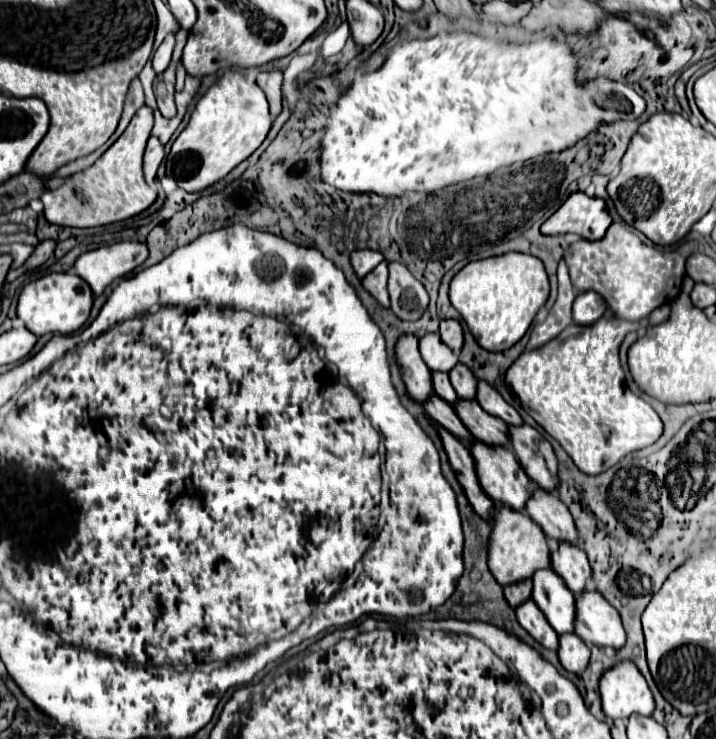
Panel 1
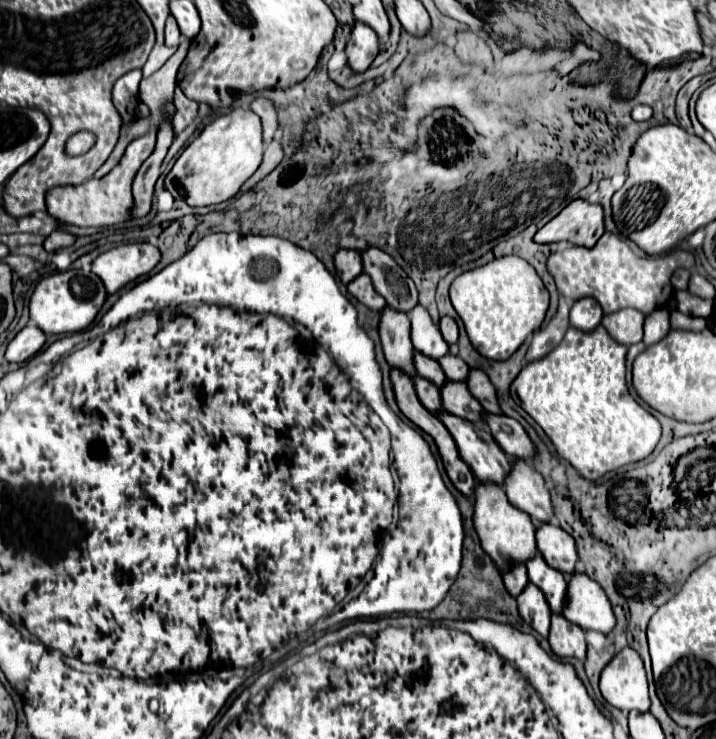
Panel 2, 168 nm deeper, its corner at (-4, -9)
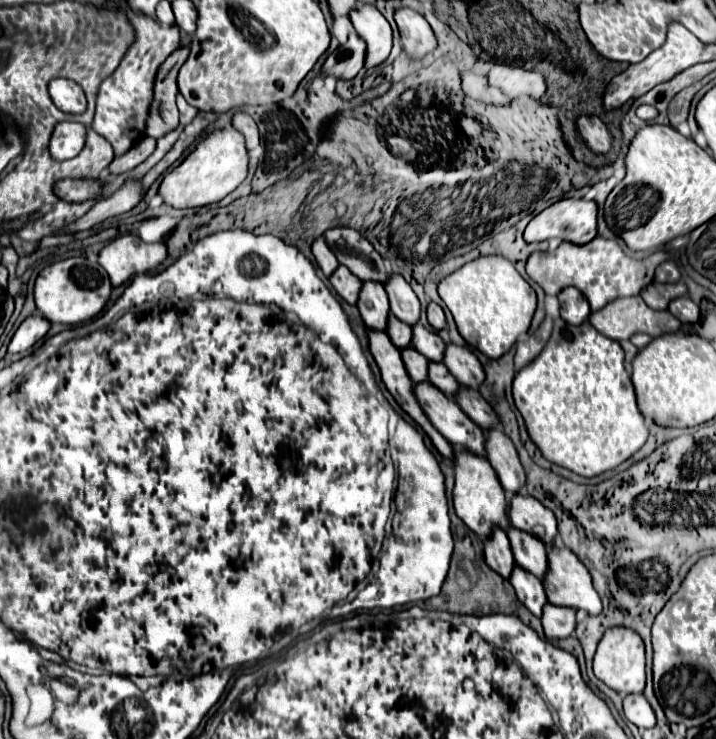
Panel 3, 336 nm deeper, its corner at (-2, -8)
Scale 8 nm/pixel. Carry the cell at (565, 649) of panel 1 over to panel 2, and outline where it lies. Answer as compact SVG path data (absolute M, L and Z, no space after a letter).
M552 616L548 642L558 658L578 658L578 660L586 658L586 638L582 628L572 626L562 616Z

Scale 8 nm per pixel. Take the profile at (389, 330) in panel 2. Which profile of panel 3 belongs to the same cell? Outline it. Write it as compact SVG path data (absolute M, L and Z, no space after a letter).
M362 281L362 293L358 293L356 307L368 327L378 331L386 329L390 305L382 285L374 285L374 281Z

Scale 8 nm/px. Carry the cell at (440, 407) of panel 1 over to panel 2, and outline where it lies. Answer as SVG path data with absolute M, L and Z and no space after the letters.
M416 376L414 378L414 386L416 386L416 394L422 402L422 406L426 410L430 410L432 414L440 414L442 406L440 406L440 390L436 386L432 386L432 382Z

